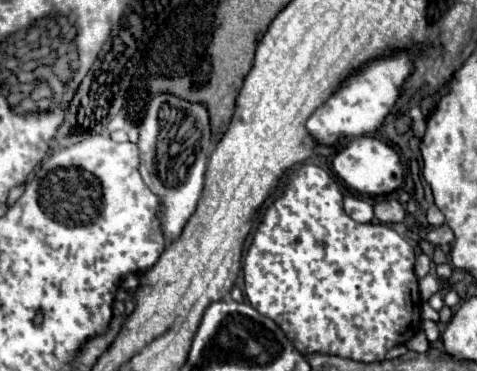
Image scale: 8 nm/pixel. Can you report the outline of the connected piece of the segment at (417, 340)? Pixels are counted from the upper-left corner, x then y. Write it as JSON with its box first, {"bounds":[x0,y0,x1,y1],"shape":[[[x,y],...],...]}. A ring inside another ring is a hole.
{"bounds":[406,330,430,352],"shape":[[[420,330],[414,338],[410,338],[410,342],[406,342],[406,348],[408,350],[414,350],[414,352],[426,352],[430,348],[430,342],[426,340],[424,332]]]}

